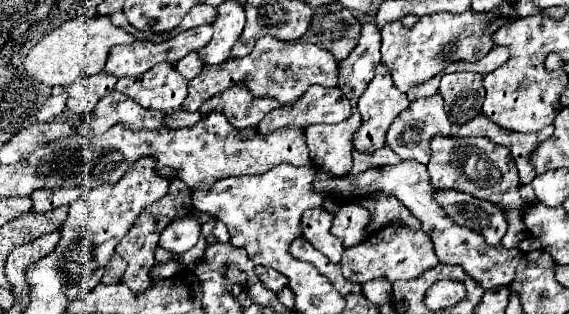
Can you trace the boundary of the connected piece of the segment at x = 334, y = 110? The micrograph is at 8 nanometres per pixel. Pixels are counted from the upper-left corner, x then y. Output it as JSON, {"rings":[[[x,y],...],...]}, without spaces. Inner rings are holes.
{"rings":[[[312,85],[304,93],[304,97],[300,97],[292,105],[268,113],[260,121],[258,133],[268,135],[288,125],[298,125],[306,129],[312,123],[340,123],[348,119],[350,113],[350,101],[340,87]]]}

